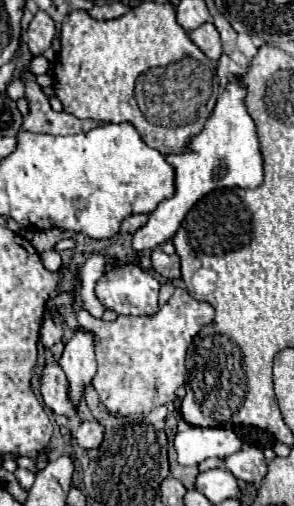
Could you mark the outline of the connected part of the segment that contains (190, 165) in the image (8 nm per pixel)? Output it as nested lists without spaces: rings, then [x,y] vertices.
[[[229,74],[229,86],[221,92],[211,118],[207,120],[201,134],[189,142],[189,152],[167,156],[169,164],[175,170],[175,194],[169,200],[163,200],[151,214],[145,226],[133,234],[133,250],[145,252],[155,246],[171,240],[191,210],[191,206],[215,188],[257,188],[263,182],[263,158],[255,134],[255,124],[243,106],[245,88],[237,82],[235,74]]]

